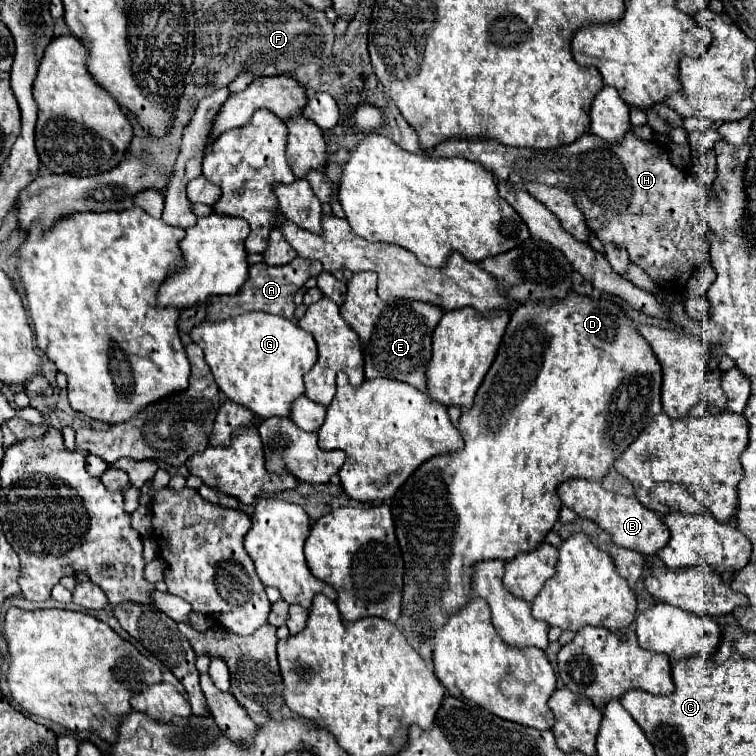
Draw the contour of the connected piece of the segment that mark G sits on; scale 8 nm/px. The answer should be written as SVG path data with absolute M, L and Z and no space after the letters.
M250 311L216 323L204 321L192 327L190 337L202 347L220 391L224 391L228 399L248 407L258 419L274 415L286 417L292 401L304 393L304 373L308 373L318 359L316 341L310 333L290 319L264 311Z

